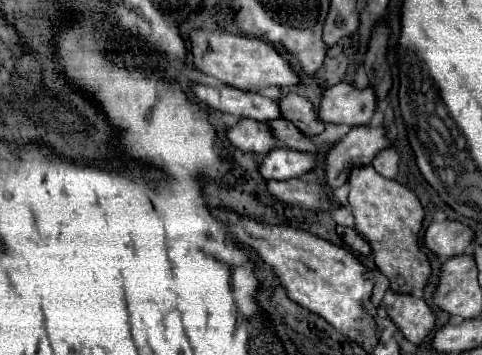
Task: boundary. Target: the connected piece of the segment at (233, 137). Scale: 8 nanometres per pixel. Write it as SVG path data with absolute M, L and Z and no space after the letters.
M242 120L240 124L232 126L228 130L228 140L244 152L254 152L260 156L266 156L278 146L278 140L274 138L270 126L256 120Z

